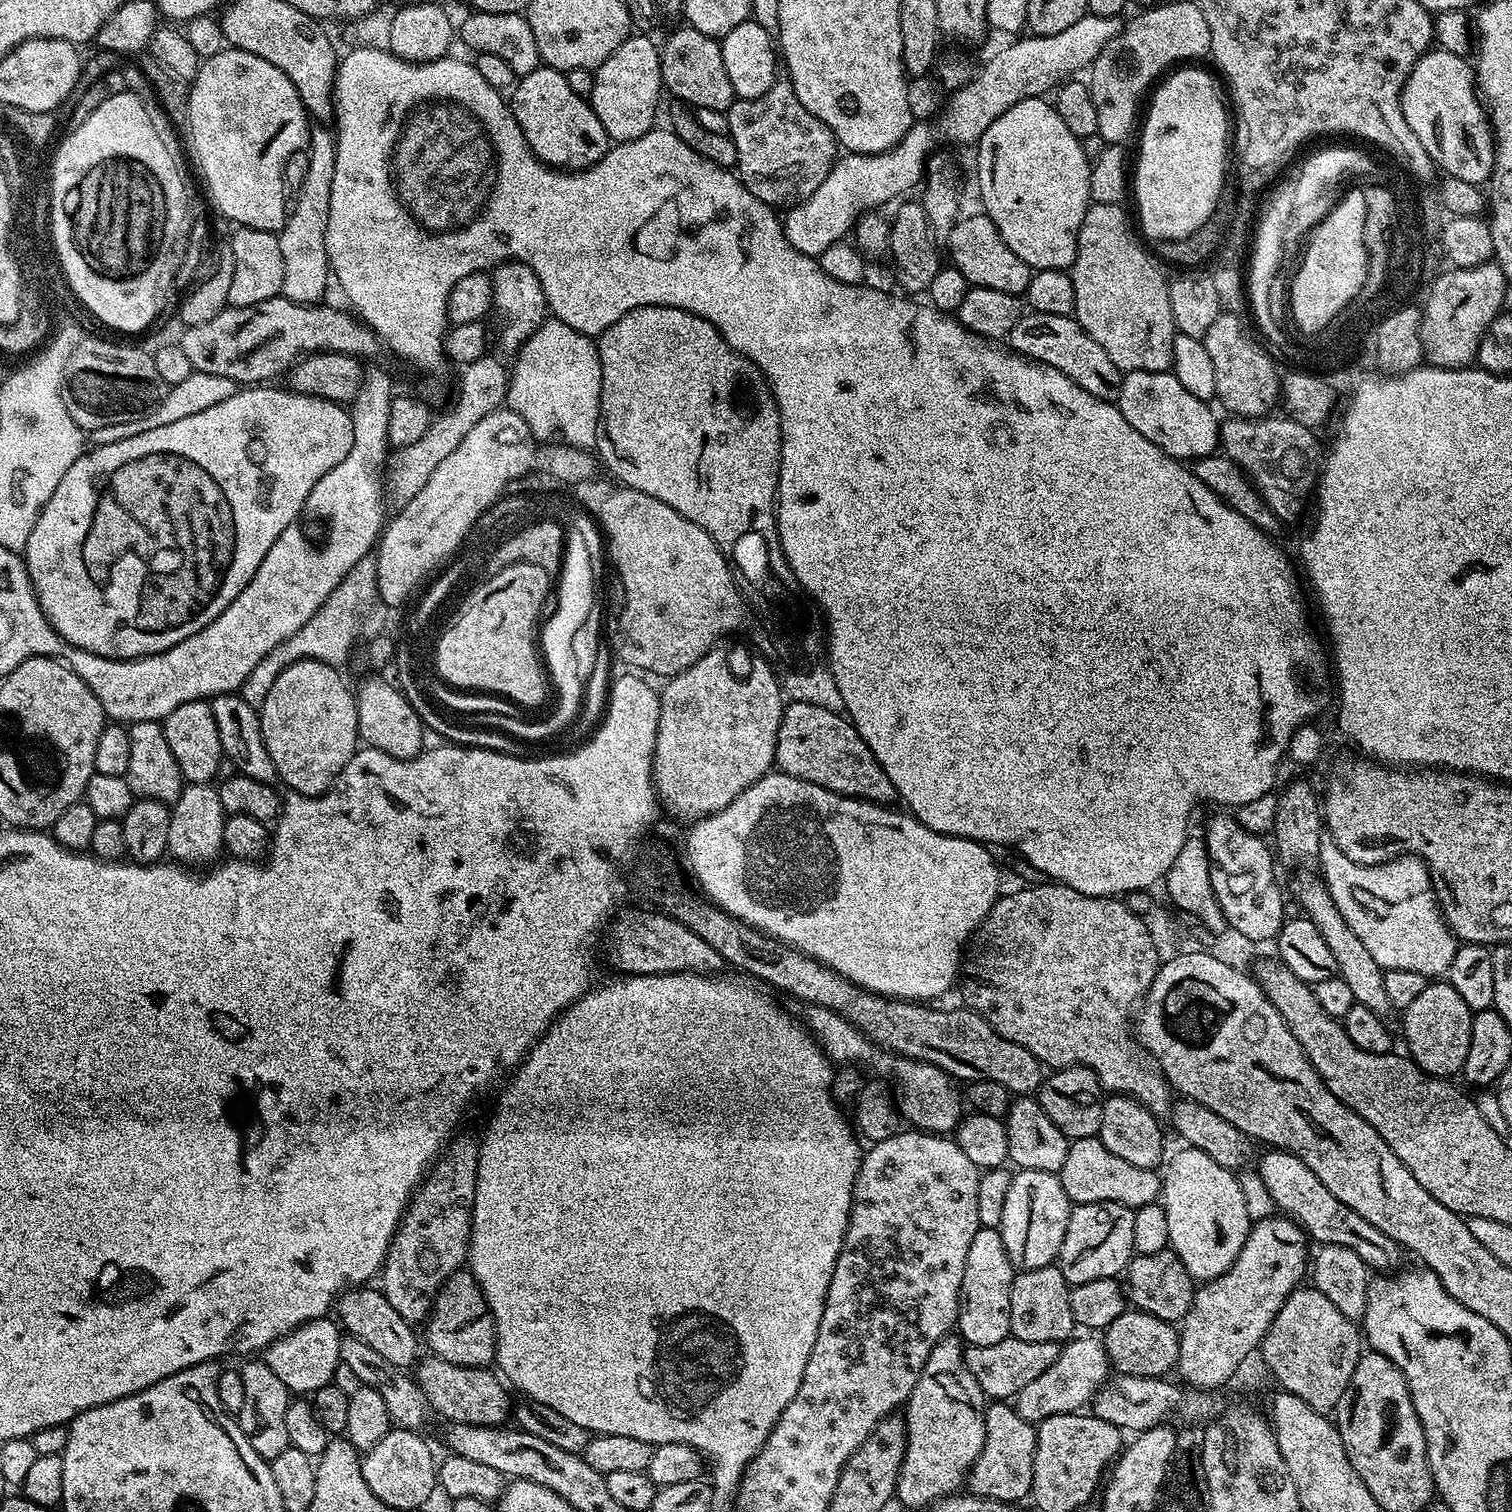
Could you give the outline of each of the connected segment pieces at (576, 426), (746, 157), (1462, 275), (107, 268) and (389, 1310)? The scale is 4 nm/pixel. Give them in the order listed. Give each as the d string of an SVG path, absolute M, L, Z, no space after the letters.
M548 318L515 353L516 365L510 368L506 407L518 414L522 422L526 422L537 441L552 440L548 442L566 444L570 448L595 449L602 398L602 366L596 345L597 341L593 337L566 326L566 322Z
M787 78L776 79L762 98L733 100L727 114L727 135L736 147L735 171L740 181L754 198L777 210L787 210L810 198L838 159L834 134L798 102L798 94L794 94L794 86Z
M1495 262L1470 266L1469 268L1449 267L1448 272L1440 272L1428 288L1432 301L1420 317L1420 346L1422 356L1434 368L1467 368L1475 361L1476 351L1482 342L1482 334L1490 322L1499 316L1504 308L1504 295L1510 281L1502 274L1500 265Z
M125 90L106 98L82 126L72 128L69 136L60 144L60 149L55 149L56 156L56 242L61 249L64 266L75 285L80 296L91 305L91 315L97 317L108 328L117 328L120 332L140 332L160 312L160 296L168 292L168 287L174 283L178 271L178 248L176 243L180 240L180 231L184 232L184 215L188 212L188 200L184 197L184 180L180 177L180 168L172 157L166 141L160 137L148 108L135 96L131 90Z
M357 1286L349 1288L347 1292L340 1293L334 1308L335 1311L340 1311L338 1320L343 1331L347 1335L362 1338L362 1342L366 1342L366 1346L378 1350L378 1354L382 1354L382 1358L386 1358L386 1362L405 1370L411 1369L417 1363L417 1333L415 1336L412 1333L415 1332L413 1325L407 1324L402 1318L402 1314L398 1314L398 1310L394 1310L394 1306L390 1306L390 1302L386 1302L384 1293L379 1287Z

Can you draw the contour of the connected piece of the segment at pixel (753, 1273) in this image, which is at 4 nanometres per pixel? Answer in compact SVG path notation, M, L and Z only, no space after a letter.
M667 972L667 973L666 973L666 974L658 974L658 975L657 975L657 976L630 976L630 975L625 975L625 976L624 976L624 977L623 977L623 978L616 978L616 979L620 979L620 980L612 980L612 981L610 981L610 982L609 982L609 984L604 984L604 985L602 985L602 986L601 986L601 988L599 988L599 986L596 986L596 987L593 987L593 988L592 988L592 989L591 989L591 990L589 990L589 991L587 991L587 992L585 992L585 993L584 993L584 995L583 995L583 996L581 996L581 997L580 997L580 999L579 999L579 1000L575 1000L575 1001L574 1001L574 1002L573 1002L573 1003L572 1003L572 1005L570 1005L570 1006L569 1006L569 1007L568 1007L568 1009L567 1009L567 1010L566 1010L566 1011L565 1011L565 1012L562 1012L562 1013L560 1013L560 1015L559 1015L559 1016L557 1016L557 1017L556 1017L556 1019L555 1019L555 1020L553 1020L553 1021L552 1021L552 1025L550 1025L550 1026L549 1026L549 1028L548 1028L548 1029L547 1029L547 1030L545 1030L545 1031L544 1031L544 1035L543 1035L543 1036L541 1036L541 1037L540 1037L540 1039L539 1039L539 1040L537 1040L537 1041L536 1041L536 1045L535 1045L535 1046L534 1046L534 1047L532 1047L532 1049L530 1049L530 1050L529 1050L529 1051L528 1051L528 1055L527 1055L527 1056L525 1056L525 1057L524 1057L524 1059L523 1059L523 1061L522 1061L522 1063L521 1063L521 1064L520 1064L520 1065L519 1065L519 1067L517 1067L517 1068L516 1068L516 1069L515 1069L515 1071L513 1071L513 1072L516 1072L516 1071L517 1071L517 1072L516 1072L516 1073L514 1073L514 1074L513 1074L513 1076L512 1076L512 1081L510 1081L510 1082L509 1082L509 1084L508 1084L508 1085L506 1085L506 1086L505 1086L505 1088L504 1088L504 1093L502 1093L502 1094L501 1094L501 1096L500 1096L500 1097L498 1097L498 1098L497 1098L497 1100L496 1100L496 1109L494 1109L494 1110L493 1110L493 1112L492 1112L492 1117L490 1117L490 1118L489 1118L489 1120L488 1120L488 1129L486 1129L486 1130L485 1130L485 1132L484 1132L484 1137L483 1137L483 1136L482 1136L482 1135L481 1135L481 1136L480 1136L480 1137L479 1137L479 1140L478 1140L478 1143L479 1143L479 1146L480 1146L480 1153L479 1153L479 1154L478 1154L478 1170L477 1170L477 1171L476 1171L476 1189L475 1189L475 1190L474 1190L474 1206L473 1206L473 1207L472 1207L472 1233L471 1233L471 1234L470 1234L470 1238L469 1238L469 1239L468 1239L468 1258L467 1258L467 1261L466 1261L466 1268L467 1268L467 1271L469 1271L469 1272L471 1272L471 1273L472 1273L472 1277L473 1277L473 1278L475 1278L475 1279L476 1279L476 1281L477 1281L477 1282L478 1282L478 1286L479 1286L479 1287L480 1287L480 1289L481 1289L481 1290L482 1290L482 1294L483 1294L483 1295L484 1295L484 1297L485 1297L485 1298L486 1298L486 1302L487 1302L487 1303L488 1303L488 1312L489 1312L489 1314L491 1314L491 1316L492 1316L492 1317L493 1317L493 1318L494 1318L494 1326L495 1326L495 1327L496 1327L496 1359L495 1359L495 1361L494 1361L494 1364L495 1364L495 1367L496 1367L496 1368L497 1368L497 1369L498 1369L498 1372L499 1372L499 1375L500 1375L500 1376L501 1376L501 1377L503 1377L503 1379L504 1379L504 1380L505 1380L505 1381L507 1381L507 1383L508 1383L508 1384L509 1384L509 1385L511 1385L511 1387L512 1387L512 1388L513 1388L513 1389L515 1389L515 1388L514 1388L514 1387L516 1387L516 1388L517 1388L517 1390L518 1390L518 1391L520 1391L520 1392L525 1392L525 1393L524 1393L524 1394L523 1394L523 1395L524 1395L524 1396L525 1396L525 1397L527 1397L527 1399L530 1399L530 1400L533 1400L533 1401L534 1401L534 1402L538 1402L538 1403L539 1403L539 1404L541 1404L541 1405L542 1405L542 1406L550 1406L550 1410L558 1410L558 1414L563 1414L563 1415L564 1415L564 1416L565 1416L565 1417L566 1417L566 1418L570 1418L570 1422L578 1422L578 1426L582 1426L582 1427L583 1427L583 1428L585 1428L585 1430L587 1430L587 1432L588 1432L588 1433L589 1433L589 1434L599 1434L599 1435L602 1435L602 1436L605 1436L605 1435L606 1435L606 1434L626 1434L626 1438L638 1438L638 1442L646 1442L646 1443L647 1443L647 1444L651 1444L651 1445L653 1445L653 1446L655 1446L655 1445L657 1445L657 1444L665 1444L665 1443L666 1443L666 1442L682 1442L682 1443L683 1443L683 1444L689 1444L689 1445L690 1445L690 1446L694 1446L694 1450L698 1450L698 1451L699 1451L699 1452L700 1452L700 1455L701 1455L701 1456L703 1456L703 1457L704 1457L704 1459L705 1459L705 1461L707 1461L707 1463L708 1463L708 1464L709 1464L709 1465L710 1465L710 1483L711 1483L711 1485L712 1485L712 1487L713 1487L713 1489L715 1489L715 1491L716 1491L716 1492L717 1492L717 1493L720 1493L720 1492L728 1492L728 1494L732 1494L732 1493L735 1493L735 1491L736 1491L736 1488L737 1488L737 1487L738 1487L738 1485L740 1485L740 1477L741 1477L741 1476L743 1476L743 1475L744 1475L744 1467L745 1467L745 1466L746 1466L746 1465L747 1465L747 1464L749 1464L749 1462L750 1462L750 1461L751 1461L751 1460L753 1460L753 1458L755 1458L755 1457L756 1457L756 1455L757 1455L757 1454L758 1454L758 1450L762 1450L762 1446L763 1446L763 1445L764 1445L764 1443L765 1443L765 1442L766 1442L766 1438L767 1438L767 1437L768 1437L768 1436L769 1436L769 1434L771 1434L771 1432L772 1432L772 1431L773 1431L773 1430L774 1430L774 1426L775 1426L775 1425L776 1425L776 1423L777 1423L777 1422L778 1422L778 1418L779 1418L779 1417L780 1417L780 1415L781 1415L781 1414L782 1414L782 1410L786 1410L786 1406L790 1406L790 1398L794 1398L794 1394L798 1394L798 1386L802 1386L802 1374L803 1374L803 1373L804 1373L804 1371L805 1371L805 1370L806 1370L806 1362L810 1362L810 1350L814 1350L814 1338L818 1338L818 1326L819 1326L819 1325L820 1325L820 1323L821 1323L821 1322L822 1322L822 1310L823 1310L823 1309L824 1309L824 1303L825 1303L825 1302L826 1302L826 1290L830 1290L830 1278L831 1278L831 1277L832 1277L832 1275L833 1275L833 1274L834 1274L834 1266L835 1266L835 1265L836 1265L836 1263L837 1263L837 1262L838 1262L838 1254L839 1254L839 1253L840 1253L840 1251L841 1251L841 1250L842 1250L842 1238L843 1238L843 1237L844 1237L844 1234L845 1234L845 1232L846 1232L846 1226L847 1226L847 1225L848 1225L848 1219L849 1219L849 1218L850 1218L850 1210L851 1210L851 1209L852 1209L852 1190L853 1190L853 1184L854 1184L854 1178L855 1178L855 1177L856 1177L856 1174L857 1174L857 1170L859 1170L859 1168L860 1168L860 1158L861 1158L861 1155L862 1155L862 1147L861 1147L861 1148L860 1148L860 1144L861 1144L861 1141L860 1141L860 1140L859 1140L859 1139L858 1139L858 1136L857 1136L857 1133L856 1133L856 1132L855 1132L855 1131L854 1131L854 1128L853 1128L853 1125L852 1125L852 1124L851 1124L851 1123L850 1123L850 1120L849 1120L849 1117L848 1117L848 1120L847 1120L847 1118L846 1118L846 1117L844 1117L844 1116L847 1116L847 1115L845 1115L845 1113L844 1113L844 1112L843 1112L843 1111L842 1111L842 1109L841 1109L841 1107L840 1107L840 1105L839 1105L839 1104L837 1104L837 1103L836 1103L836 1101L835 1101L835 1100L833 1100L833 1099L832 1099L832 1074L833 1074L833 1071L834 1071L834 1065L833 1065L833 1063L832 1063L832 1061L831 1061L831 1060L829 1060L829 1059L828 1059L828 1057L827 1057L827 1056L825 1056L825 1055L824 1055L824 1052L823 1052L823 1050L821 1050L821 1048L820 1048L820 1046L819 1046L819 1044L817 1044L817 1043L816 1043L816 1041L815 1041L815 1040L813 1040L813 1038L812 1038L812 1033L811 1033L811 1032L809 1032L809 1031L808 1031L808 1029L807 1029L807 1027L805 1027L805 1025L804 1025L804 1024L803 1024L803 1023L801 1023L801 1021L800 1021L800 1020L799 1020L799 1019L796 1019L796 1020L797 1020L797 1021L796 1021L796 1020L792 1020L792 1016L791 1016L791 1014L790 1014L790 1013L788 1013L788 1012L783 1012L783 1010L782 1010L782 1009L780 1009L780 1008L779 1008L779 1006L778 1006L778 1005L776 1005L776 1004L775 1004L775 1002L774 1002L774 1001L772 1001L772 1000L771 1000L771 998L770 998L770 997L768 997L768 996L767 996L767 994L766 994L766 993L764 993L764 992L763 992L763 990L764 990L764 991L765 991L765 989L764 989L764 988L763 988L763 987L760 987L760 986L757 986L757 985L756 985L756 984L755 984L755 983L752 983L752 982L749 982L749 981L748 981L748 980L747 980L747 979L744 979L744 980L745 980L745 981L744 981L744 980L727 980L727 978L726 978L726 977L724 977L724 974L701 974L701 973L699 973L699 972Z

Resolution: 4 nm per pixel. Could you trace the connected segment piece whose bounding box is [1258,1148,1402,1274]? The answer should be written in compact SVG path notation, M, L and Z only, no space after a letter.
M1272 1148L1265 1152L1268 1153L1261 1158L1258 1171L1266 1190L1270 1190L1273 1205L1283 1215L1295 1220L1317 1245L1346 1246L1346 1250L1354 1250L1354 1254L1358 1254L1358 1258L1362 1258L1369 1269L1380 1274L1388 1274L1401 1267L1400 1245L1382 1234L1378 1226L1370 1226L1370 1222L1366 1222L1362 1214L1354 1214L1350 1206L1338 1202L1338 1198L1334 1198L1334 1194L1330 1194L1330 1190L1326 1190L1326 1186L1318 1182L1318 1174L1314 1174L1314 1170L1310 1170L1310 1166L1302 1162L1302 1158L1282 1148Z

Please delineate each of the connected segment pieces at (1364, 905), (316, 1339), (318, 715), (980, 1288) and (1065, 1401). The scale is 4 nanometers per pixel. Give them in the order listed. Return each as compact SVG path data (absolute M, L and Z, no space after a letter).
M1327 834L1320 837L1320 854L1318 857L1319 875L1324 885L1330 890L1334 898L1334 906L1338 906L1338 914L1358 934L1358 942L1366 946L1366 950L1374 957L1374 962L1385 970L1414 970L1414 974L1422 974L1429 978L1440 978L1447 973L1450 962L1454 958L1458 941L1452 935L1452 929L1444 923L1444 914L1438 901L1436 892L1432 889L1432 876L1428 866L1415 854L1401 854L1395 860L1388 860L1384 864L1366 866L1355 864L1334 846L1334 842Z
M335 1319L308 1320L305 1324L298 1325L293 1332L287 1332L285 1336L279 1336L273 1344L269 1344L262 1353L262 1359L270 1366L270 1370L274 1370L289 1393L311 1394L332 1382L334 1370L341 1364L341 1339L342 1328Z
M294 661L278 674L266 700L258 707L262 742L266 742L266 754L270 754L270 762L274 762L277 777L281 781L284 779L285 789L303 796L323 796L361 743L356 697L340 673L339 667L332 667L324 661Z
M979 1228L966 1253L966 1270L962 1270L960 1313L956 1319L958 1335L968 1346L994 1346L1010 1335L1010 1286L1014 1269L1006 1254L999 1231Z
M1080 1334L1069 1339L1054 1359L1054 1364L1043 1374L1038 1374L1034 1382L1026 1382L1022 1390L1014 1397L1014 1407L1023 1420L1039 1422L1054 1414L1079 1412L1087 1409L1096 1393L1110 1379L1108 1352L1104 1348L1103 1339L1096 1334Z

